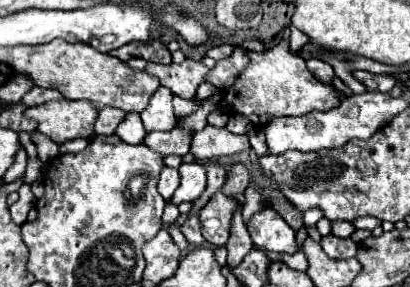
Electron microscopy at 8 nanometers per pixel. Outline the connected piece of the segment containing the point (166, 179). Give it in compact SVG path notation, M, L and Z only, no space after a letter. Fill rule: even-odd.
M163 166L161 174L159 174L159 182L157 182L157 190L159 194L169 200L173 196L173 192L177 190L179 186L179 170L177 168L169 168L169 166Z

